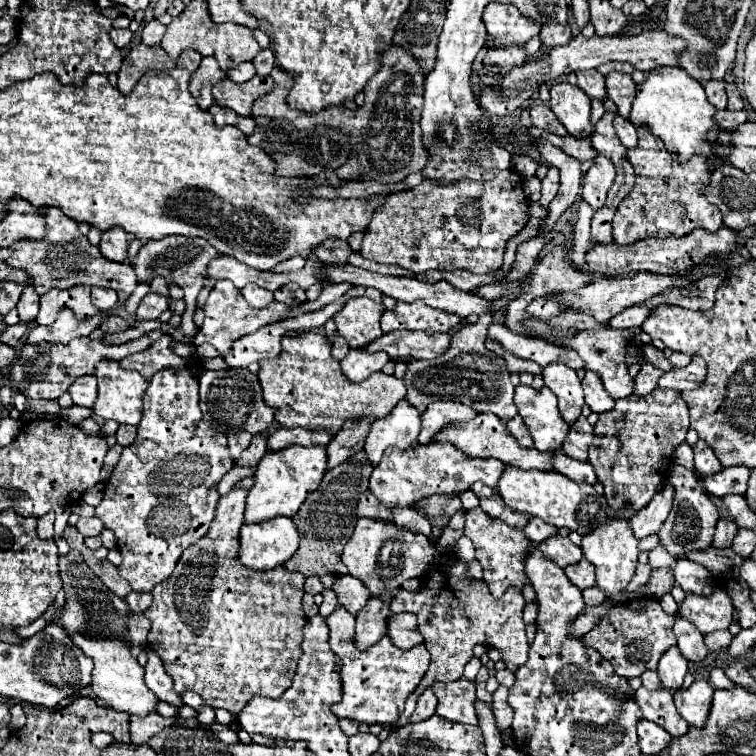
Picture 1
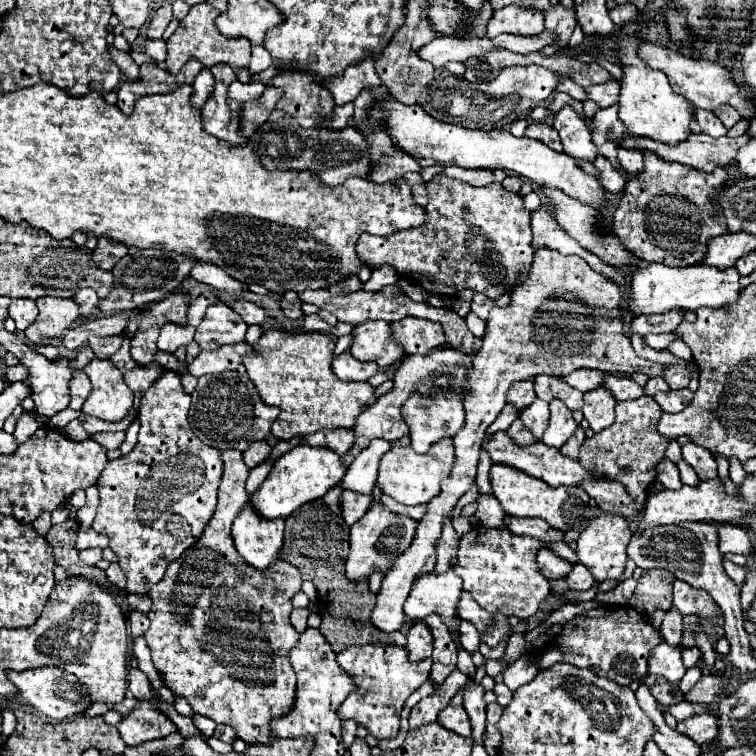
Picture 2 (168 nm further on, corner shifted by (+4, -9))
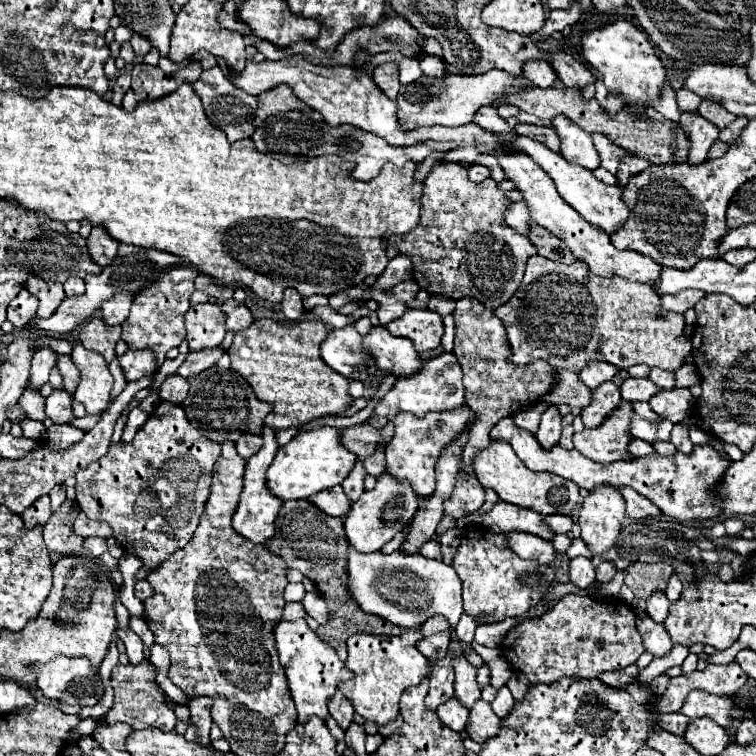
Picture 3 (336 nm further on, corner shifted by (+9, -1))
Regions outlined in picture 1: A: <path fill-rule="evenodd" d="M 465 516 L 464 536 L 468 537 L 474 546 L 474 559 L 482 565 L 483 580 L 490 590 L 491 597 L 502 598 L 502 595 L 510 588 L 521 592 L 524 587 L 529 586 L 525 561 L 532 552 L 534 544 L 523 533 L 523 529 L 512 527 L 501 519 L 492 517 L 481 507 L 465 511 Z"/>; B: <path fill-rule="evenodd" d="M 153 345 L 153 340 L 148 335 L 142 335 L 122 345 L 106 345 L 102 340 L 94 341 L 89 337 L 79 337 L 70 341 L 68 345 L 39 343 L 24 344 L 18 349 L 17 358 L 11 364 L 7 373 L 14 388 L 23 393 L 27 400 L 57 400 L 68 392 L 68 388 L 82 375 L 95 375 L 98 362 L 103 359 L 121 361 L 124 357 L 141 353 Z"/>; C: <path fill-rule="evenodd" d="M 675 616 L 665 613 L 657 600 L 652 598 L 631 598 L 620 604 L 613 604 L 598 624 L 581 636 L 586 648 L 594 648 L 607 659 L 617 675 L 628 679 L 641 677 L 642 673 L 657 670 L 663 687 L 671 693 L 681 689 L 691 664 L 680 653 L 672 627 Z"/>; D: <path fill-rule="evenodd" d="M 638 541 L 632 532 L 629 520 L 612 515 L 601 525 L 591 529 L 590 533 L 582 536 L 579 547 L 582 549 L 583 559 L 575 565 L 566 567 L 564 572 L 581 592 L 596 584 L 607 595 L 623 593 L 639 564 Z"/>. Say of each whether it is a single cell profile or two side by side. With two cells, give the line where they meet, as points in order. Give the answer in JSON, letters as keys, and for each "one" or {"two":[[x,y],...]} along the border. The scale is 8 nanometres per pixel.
{"A":"one","B":"one","C":{"two":[[674,644],[661,655],[657,661],[657,669]]},"D":{"two":[[583,558],[593,566],[596,583]]}}

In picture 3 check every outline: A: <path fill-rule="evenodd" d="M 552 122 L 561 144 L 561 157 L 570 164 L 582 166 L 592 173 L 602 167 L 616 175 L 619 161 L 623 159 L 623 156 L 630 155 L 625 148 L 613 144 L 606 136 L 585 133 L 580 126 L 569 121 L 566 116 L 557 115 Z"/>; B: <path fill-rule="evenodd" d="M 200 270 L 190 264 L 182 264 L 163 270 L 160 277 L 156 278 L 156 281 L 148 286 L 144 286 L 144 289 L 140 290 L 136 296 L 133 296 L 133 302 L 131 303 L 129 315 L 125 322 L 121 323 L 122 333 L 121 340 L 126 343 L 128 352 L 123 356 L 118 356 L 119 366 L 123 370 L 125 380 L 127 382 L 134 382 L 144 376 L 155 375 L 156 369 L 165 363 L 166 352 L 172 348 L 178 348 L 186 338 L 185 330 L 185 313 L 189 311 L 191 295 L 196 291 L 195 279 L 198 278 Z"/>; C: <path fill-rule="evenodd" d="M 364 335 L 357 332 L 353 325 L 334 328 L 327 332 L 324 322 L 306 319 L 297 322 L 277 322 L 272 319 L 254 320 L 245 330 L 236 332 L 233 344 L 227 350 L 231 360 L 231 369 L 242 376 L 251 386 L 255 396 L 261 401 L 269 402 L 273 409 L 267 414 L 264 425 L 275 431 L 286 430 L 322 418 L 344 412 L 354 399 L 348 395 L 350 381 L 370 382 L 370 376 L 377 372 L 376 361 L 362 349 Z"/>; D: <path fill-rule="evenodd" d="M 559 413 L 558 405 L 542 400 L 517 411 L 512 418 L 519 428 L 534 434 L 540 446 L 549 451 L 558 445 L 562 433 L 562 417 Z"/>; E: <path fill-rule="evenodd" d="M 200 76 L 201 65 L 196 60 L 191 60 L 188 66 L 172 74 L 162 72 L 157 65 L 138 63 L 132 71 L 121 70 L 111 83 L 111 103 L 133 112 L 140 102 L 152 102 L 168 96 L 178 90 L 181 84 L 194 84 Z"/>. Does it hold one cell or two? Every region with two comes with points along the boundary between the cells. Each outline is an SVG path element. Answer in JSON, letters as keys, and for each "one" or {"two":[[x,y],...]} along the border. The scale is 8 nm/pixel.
{"A":{"two":[[592,135],[592,142],[599,156],[600,166]]},"B":{"two":[[128,350],[148,349],[153,354],[157,368]]},"C":{"two":[[328,332],[319,347],[322,360],[336,372],[350,380]]},"D":{"two":[[552,403],[540,416],[535,434]]},"E":{"two":[[131,71],[130,85],[121,100],[122,106]]}}

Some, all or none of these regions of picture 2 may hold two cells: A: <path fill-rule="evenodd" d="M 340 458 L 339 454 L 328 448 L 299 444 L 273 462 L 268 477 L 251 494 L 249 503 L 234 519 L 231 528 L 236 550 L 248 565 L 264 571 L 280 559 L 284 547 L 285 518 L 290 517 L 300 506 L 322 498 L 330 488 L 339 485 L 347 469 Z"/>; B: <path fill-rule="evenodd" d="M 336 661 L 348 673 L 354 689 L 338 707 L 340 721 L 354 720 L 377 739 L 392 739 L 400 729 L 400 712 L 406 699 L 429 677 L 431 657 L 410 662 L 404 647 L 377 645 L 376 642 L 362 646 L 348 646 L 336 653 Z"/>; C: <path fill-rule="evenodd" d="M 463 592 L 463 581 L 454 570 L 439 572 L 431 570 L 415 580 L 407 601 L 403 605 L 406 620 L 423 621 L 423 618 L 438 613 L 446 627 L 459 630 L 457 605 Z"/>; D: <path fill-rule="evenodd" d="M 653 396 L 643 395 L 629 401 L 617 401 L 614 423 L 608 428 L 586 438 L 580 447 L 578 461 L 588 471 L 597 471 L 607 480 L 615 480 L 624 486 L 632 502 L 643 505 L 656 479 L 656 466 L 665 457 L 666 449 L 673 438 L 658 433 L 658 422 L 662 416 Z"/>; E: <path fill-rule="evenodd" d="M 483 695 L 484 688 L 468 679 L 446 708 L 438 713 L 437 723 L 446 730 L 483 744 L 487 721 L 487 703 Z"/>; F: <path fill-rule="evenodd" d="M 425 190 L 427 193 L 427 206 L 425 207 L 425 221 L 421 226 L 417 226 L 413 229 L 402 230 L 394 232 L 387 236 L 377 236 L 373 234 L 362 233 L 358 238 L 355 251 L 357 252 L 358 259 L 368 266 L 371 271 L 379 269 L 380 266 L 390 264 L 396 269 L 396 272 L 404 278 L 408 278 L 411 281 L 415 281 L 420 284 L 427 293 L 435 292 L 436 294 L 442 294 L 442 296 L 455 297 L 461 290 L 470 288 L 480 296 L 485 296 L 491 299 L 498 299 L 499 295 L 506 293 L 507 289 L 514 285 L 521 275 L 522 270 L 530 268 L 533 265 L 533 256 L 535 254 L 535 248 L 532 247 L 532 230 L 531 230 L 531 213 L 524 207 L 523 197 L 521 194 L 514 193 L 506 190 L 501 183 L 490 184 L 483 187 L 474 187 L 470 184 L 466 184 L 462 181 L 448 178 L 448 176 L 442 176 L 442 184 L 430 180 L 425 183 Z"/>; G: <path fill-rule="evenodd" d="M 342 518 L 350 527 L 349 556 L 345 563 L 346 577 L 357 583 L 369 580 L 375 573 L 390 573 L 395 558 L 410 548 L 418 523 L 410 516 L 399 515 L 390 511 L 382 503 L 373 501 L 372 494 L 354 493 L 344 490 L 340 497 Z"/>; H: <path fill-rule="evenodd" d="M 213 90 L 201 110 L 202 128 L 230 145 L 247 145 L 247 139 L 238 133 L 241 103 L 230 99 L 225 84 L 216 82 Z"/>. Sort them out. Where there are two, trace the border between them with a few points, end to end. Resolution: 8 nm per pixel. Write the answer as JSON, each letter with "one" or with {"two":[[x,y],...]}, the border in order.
{"A":{"two":[[249,502],[251,508],[262,517],[267,519],[282,517],[284,519]]},"B":"one","C":"one","D":"one","E":{"two":[[472,682],[464,691],[462,702],[471,726],[471,736]]},"F":"one","G":{"two":[[372,500],[367,510],[350,527]]},"H":"one"}

